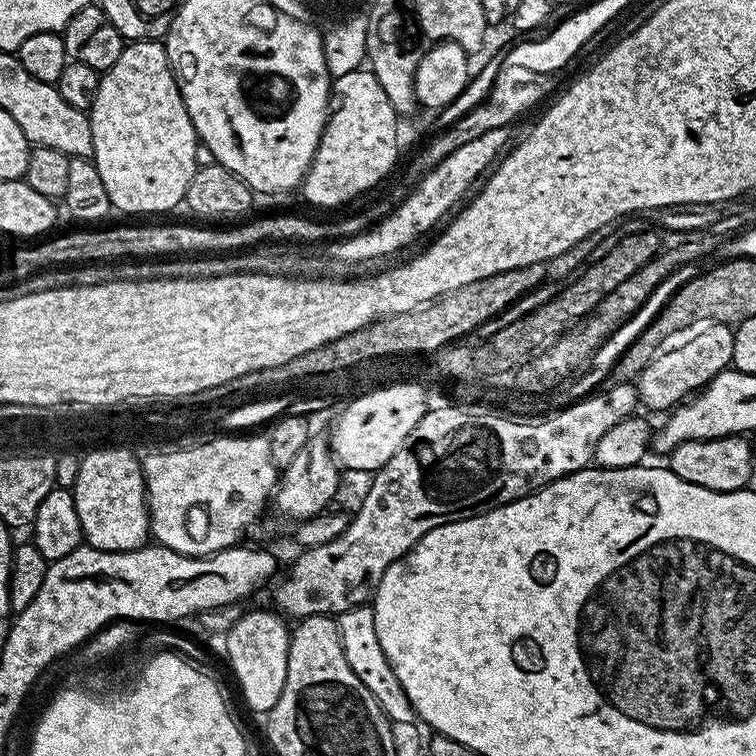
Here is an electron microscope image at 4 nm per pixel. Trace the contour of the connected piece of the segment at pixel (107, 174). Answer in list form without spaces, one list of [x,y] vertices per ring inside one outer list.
[[[134,40],[125,43],[122,58],[118,58],[118,62],[114,62],[114,66],[110,66],[110,70],[100,77],[98,98],[94,98],[90,119],[94,134],[91,159],[117,213],[168,212],[185,203],[188,187],[198,167],[198,137],[160,40]]]

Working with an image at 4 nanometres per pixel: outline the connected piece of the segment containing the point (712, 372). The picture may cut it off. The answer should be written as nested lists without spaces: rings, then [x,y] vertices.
[[[713,320],[690,325],[686,330],[663,340],[642,374],[636,377],[634,387],[639,403],[656,412],[663,408],[675,409],[681,401],[691,397],[697,390],[709,384],[719,372],[729,367],[733,354],[734,331],[729,325]]]

